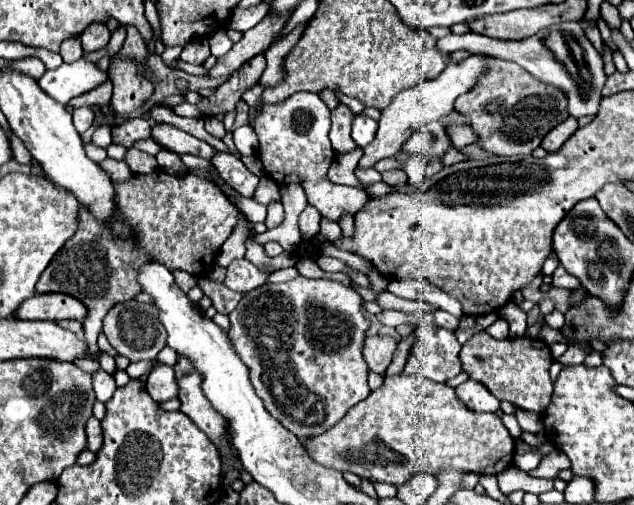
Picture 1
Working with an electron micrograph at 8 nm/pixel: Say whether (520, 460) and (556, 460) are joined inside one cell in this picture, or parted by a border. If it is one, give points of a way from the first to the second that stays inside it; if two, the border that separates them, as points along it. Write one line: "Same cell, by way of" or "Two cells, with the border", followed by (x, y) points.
Two cells, with the border (528, 473), (534, 471), (539, 466), (541, 459), (543, 457)

